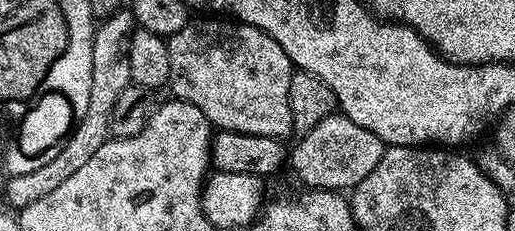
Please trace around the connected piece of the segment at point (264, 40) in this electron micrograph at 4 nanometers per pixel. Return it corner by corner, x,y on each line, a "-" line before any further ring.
227,17
207,18
211,19
199,19
196,23
195,20
188,21
167,39
170,94
176,99
197,105
197,109
205,113
212,128
286,140
286,135
290,136
295,126
293,113
289,109
289,81
293,65
285,49
281,49
281,45
277,45
269,33
248,23
232,21

